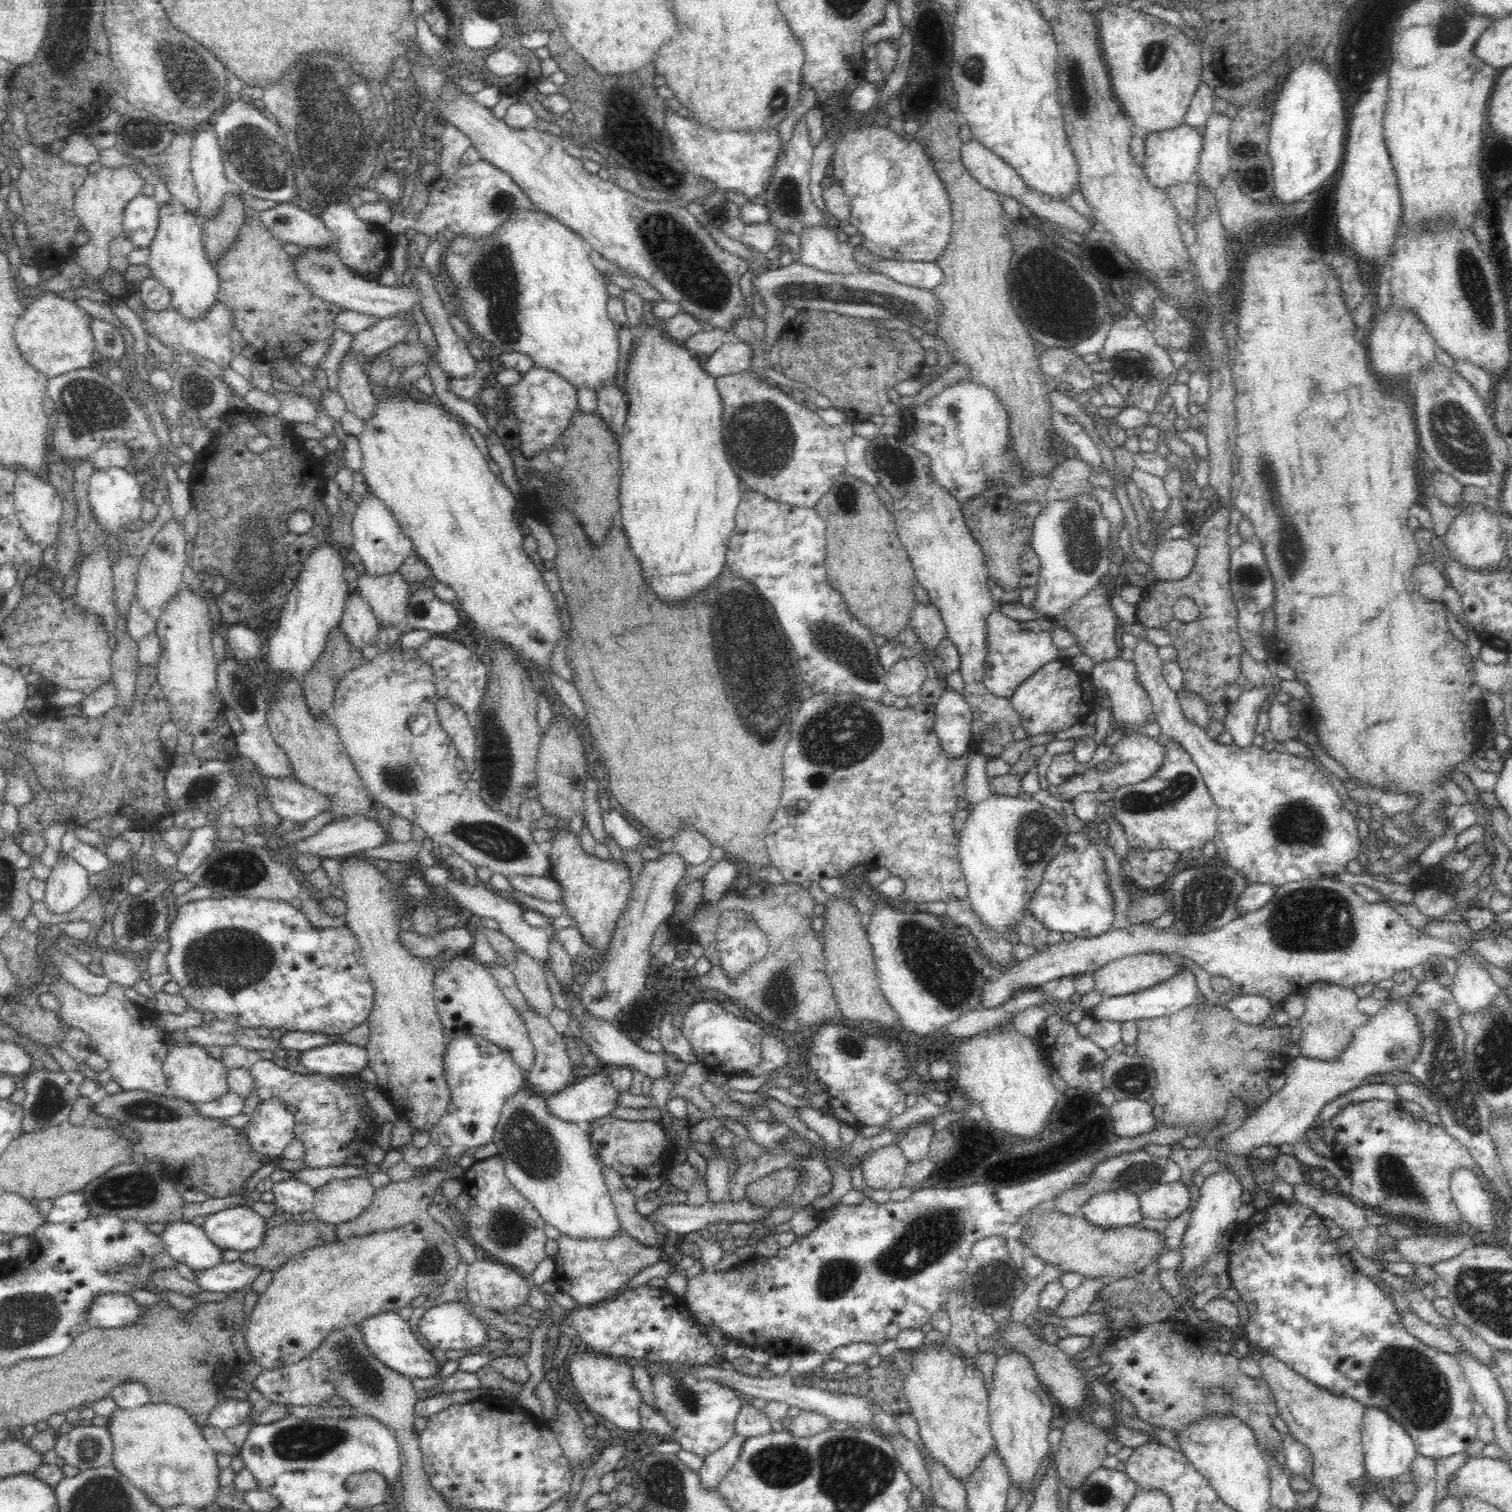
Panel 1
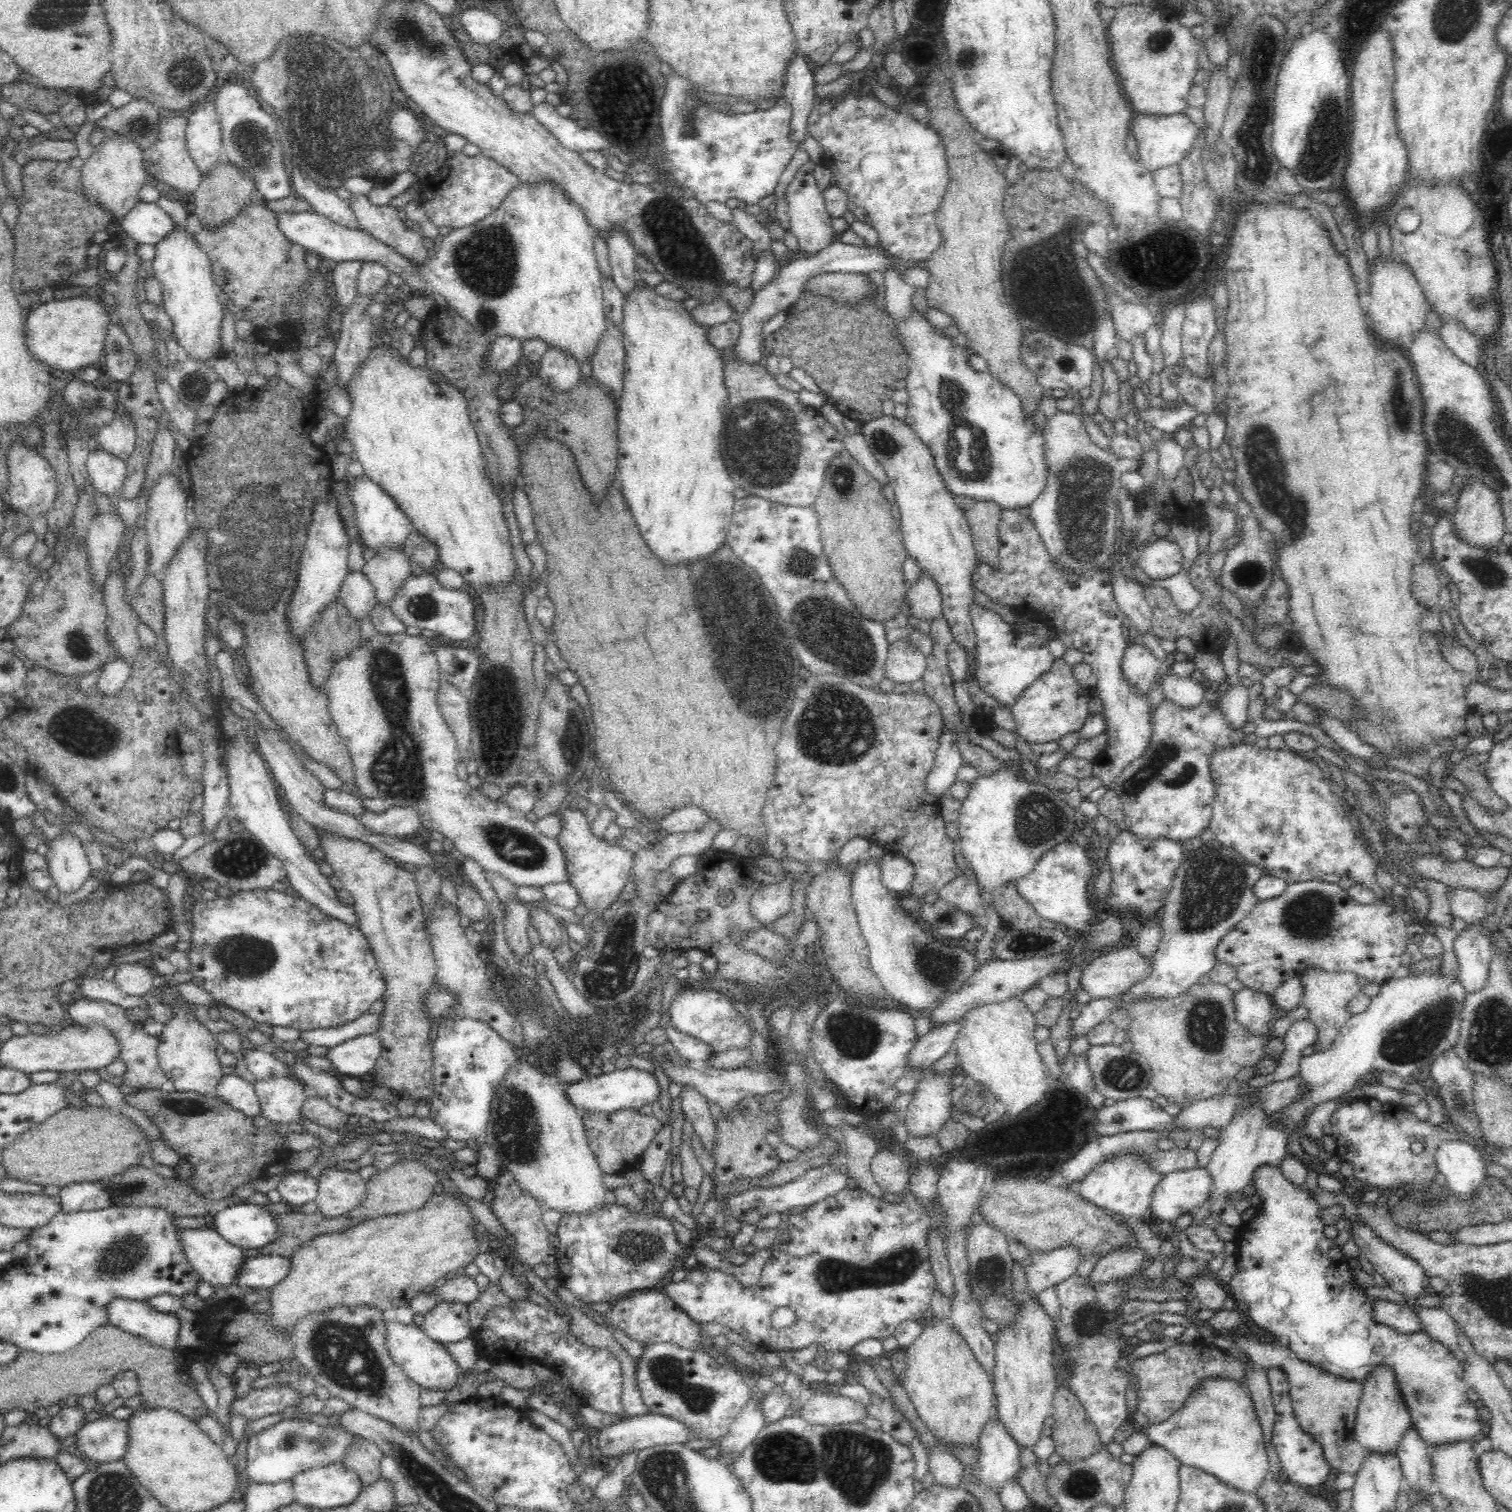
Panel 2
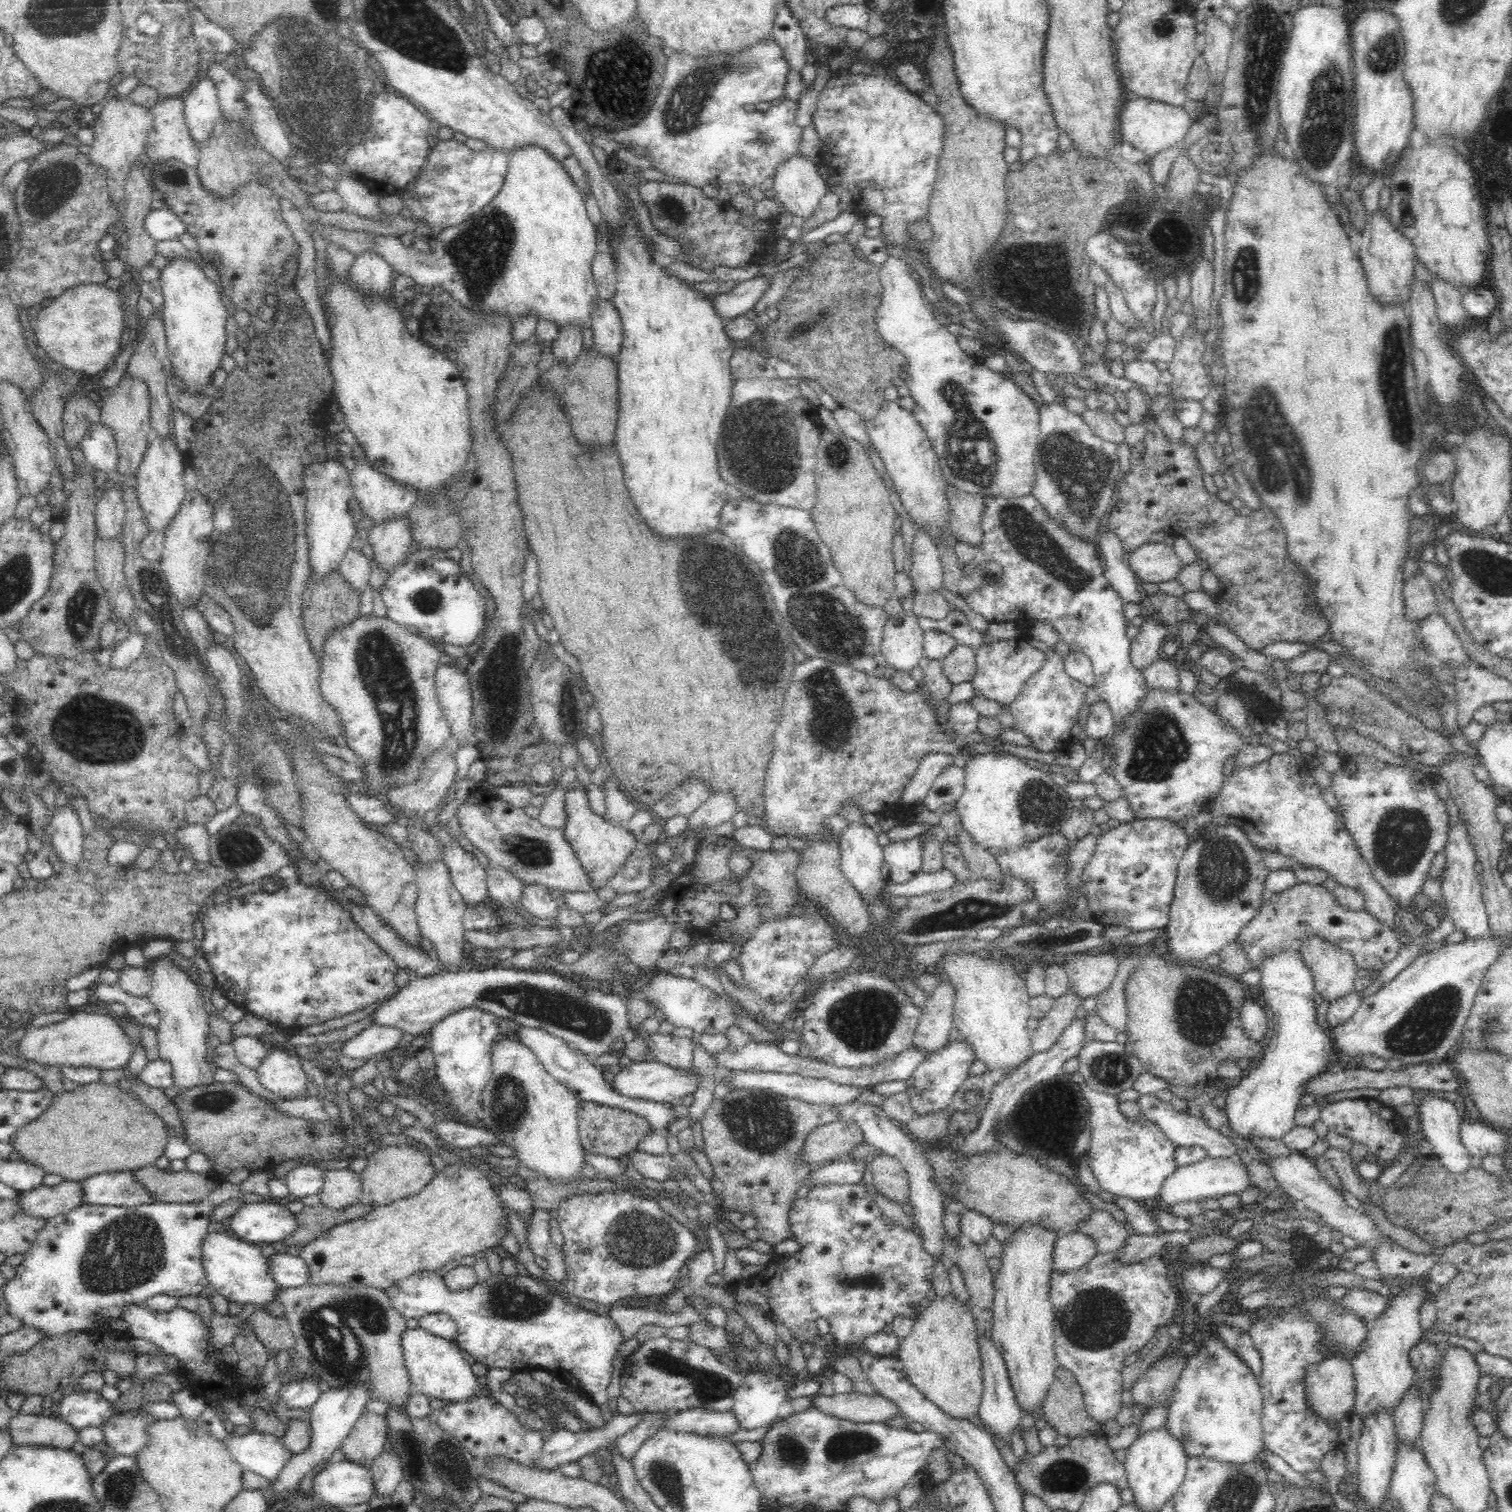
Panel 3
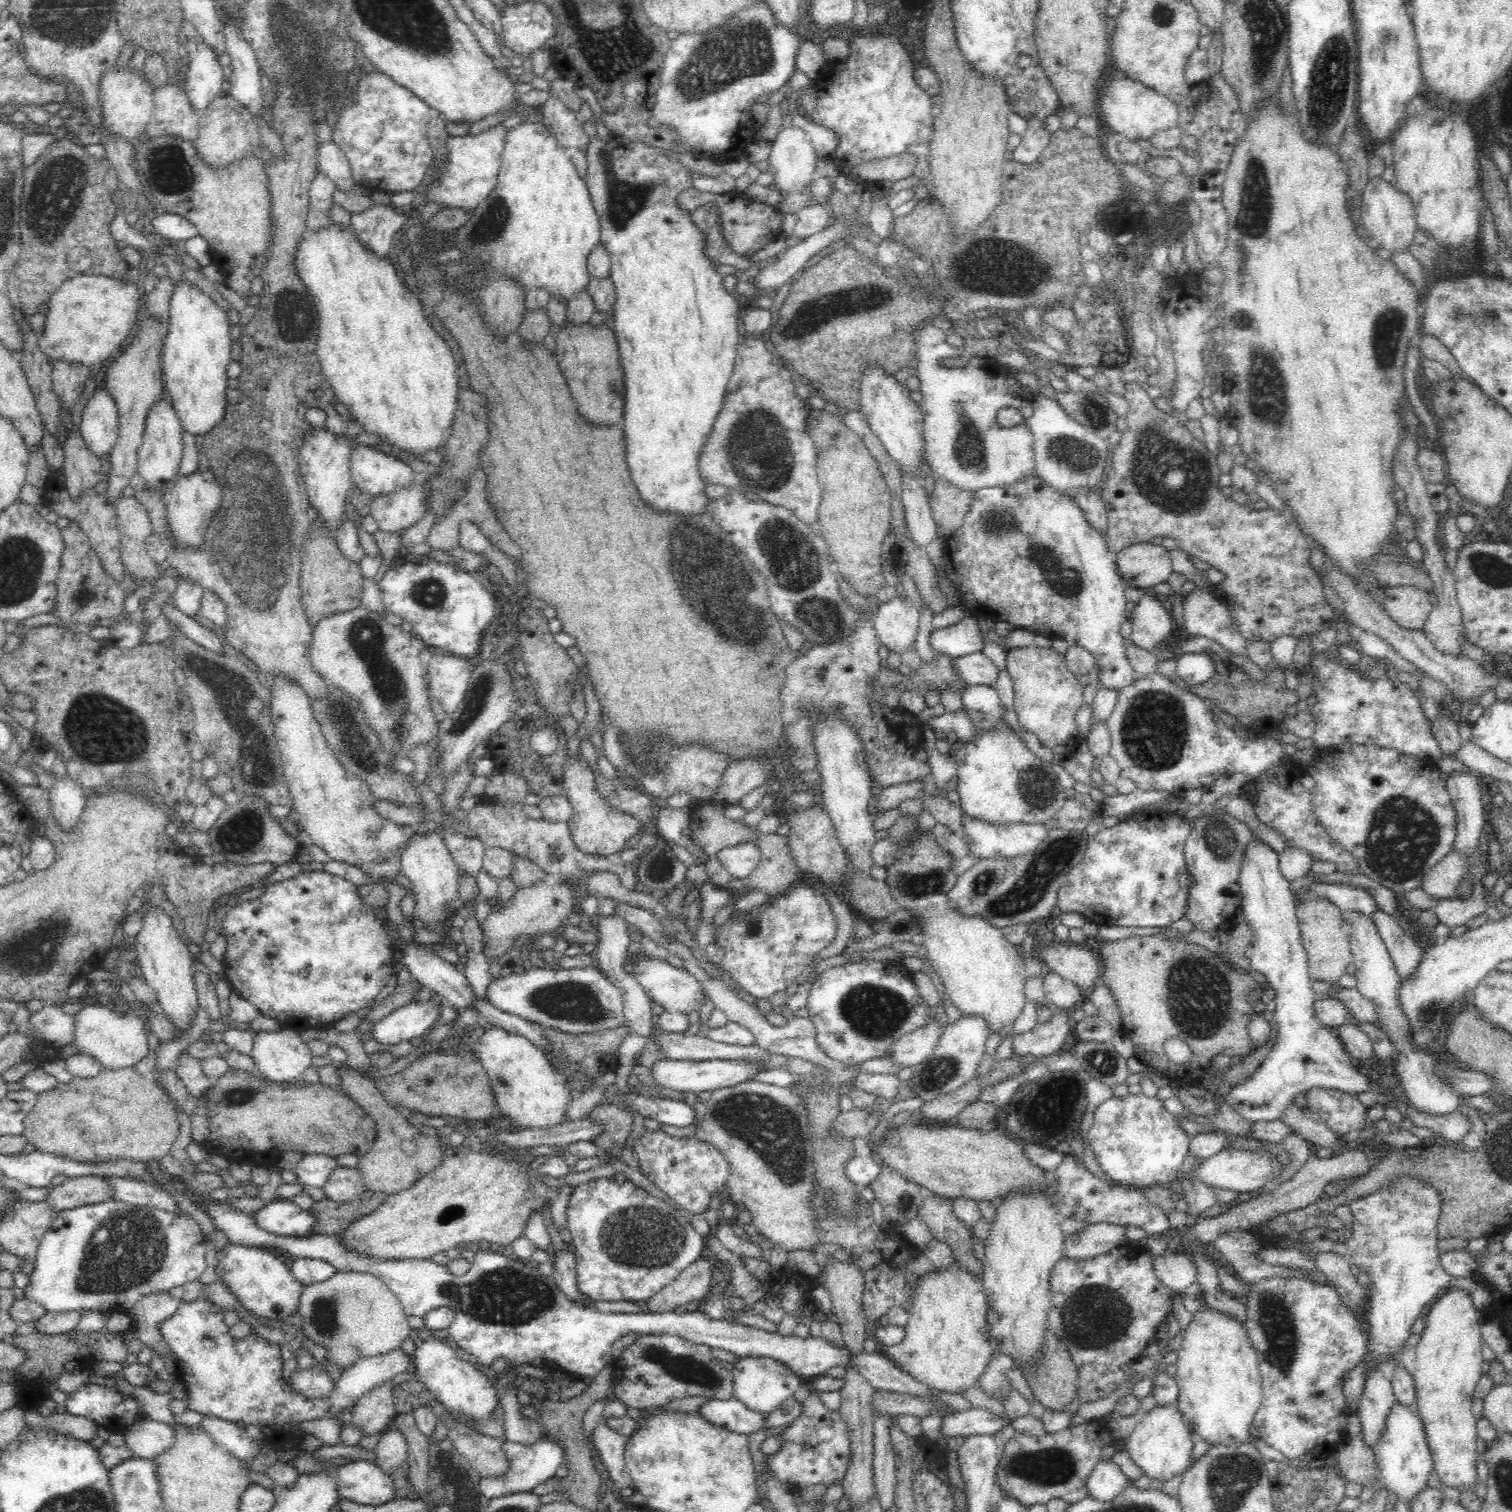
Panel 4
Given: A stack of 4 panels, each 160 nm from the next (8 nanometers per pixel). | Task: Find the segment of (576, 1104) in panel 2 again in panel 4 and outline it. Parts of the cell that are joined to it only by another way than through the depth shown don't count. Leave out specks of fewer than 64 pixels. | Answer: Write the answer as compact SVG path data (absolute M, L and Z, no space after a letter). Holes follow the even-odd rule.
M671 1058L659 1059L650 1068L650 1074L654 1083L662 1088L677 1090L678 1092L706 1092L706 1090L717 1090L734 1086L739 1082L750 1081L750 1078L761 1070L744 1061L726 1060L672 1060Z

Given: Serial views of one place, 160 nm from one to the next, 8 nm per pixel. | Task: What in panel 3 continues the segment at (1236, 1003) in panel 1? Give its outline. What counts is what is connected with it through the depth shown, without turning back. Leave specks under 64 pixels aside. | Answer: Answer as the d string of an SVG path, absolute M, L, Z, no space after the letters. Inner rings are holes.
M1244 998L1239 1010L1239 1020L1244 1033L1252 1041L1261 1041L1270 1034L1272 1019L1269 1011L1250 998Z

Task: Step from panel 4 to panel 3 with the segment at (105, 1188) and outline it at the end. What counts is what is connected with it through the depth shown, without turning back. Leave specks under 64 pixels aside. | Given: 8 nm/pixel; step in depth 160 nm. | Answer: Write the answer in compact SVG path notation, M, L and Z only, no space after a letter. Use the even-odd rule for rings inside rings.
M64 1180L54 1186L39 1186L34 1190L19 1193L14 1201L22 1209L22 1213L48 1220L82 1205L82 1183Z

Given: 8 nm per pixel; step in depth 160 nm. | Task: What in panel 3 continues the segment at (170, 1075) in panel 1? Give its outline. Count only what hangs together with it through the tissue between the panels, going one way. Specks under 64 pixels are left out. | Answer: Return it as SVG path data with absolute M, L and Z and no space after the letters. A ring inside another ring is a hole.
M162 958L154 964L154 975L151 977L151 989L147 994L150 1002L159 1010L161 1022L156 1029L157 1050L160 1060L166 1060L172 1067L173 1084L178 1088L189 1089L198 1085L210 1085L214 1080L217 1064L210 1062L207 1038L211 1034L209 1014L204 1009L205 999L199 991L199 985L194 977L190 977L182 968L178 968L172 960Z

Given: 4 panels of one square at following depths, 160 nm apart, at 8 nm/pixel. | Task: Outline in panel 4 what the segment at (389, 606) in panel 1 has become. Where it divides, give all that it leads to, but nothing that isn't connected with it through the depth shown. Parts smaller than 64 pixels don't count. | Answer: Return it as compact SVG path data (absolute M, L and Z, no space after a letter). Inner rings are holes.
M425 481L414 483L406 490L374 497L371 502L371 515L378 530L398 535L405 532L422 518L428 496L429 484Z

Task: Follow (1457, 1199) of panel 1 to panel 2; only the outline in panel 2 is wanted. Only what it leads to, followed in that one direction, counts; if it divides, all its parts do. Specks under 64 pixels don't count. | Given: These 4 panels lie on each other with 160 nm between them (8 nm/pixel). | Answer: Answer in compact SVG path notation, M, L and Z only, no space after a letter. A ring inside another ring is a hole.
M1464 1137L1437 1148L1438 1169L1455 1195L1469 1197L1481 1187L1487 1174L1486 1162L1480 1153Z

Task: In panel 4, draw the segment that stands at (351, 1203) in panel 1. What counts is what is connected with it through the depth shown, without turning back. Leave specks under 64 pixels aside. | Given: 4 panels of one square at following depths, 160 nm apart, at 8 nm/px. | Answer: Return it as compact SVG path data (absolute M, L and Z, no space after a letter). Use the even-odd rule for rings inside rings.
M337 1167L323 1186L325 1198L347 1203L365 1190L361 1173L357 1168Z

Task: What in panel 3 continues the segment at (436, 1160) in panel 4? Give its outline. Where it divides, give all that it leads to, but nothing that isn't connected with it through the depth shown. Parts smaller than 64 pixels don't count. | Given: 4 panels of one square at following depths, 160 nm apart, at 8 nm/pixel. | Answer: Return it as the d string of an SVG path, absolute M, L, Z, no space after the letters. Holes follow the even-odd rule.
M412 1142L408 1146L386 1145L366 1159L366 1170L360 1174L363 1187L358 1202L376 1207L416 1196L436 1174L426 1150Z

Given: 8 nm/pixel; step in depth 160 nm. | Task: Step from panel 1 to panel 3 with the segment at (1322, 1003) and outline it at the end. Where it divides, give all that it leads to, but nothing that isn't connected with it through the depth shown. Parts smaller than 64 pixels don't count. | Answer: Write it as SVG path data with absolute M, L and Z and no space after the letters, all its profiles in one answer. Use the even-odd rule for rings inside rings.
M1310 938L1310 940L1306 940L1306 944L1302 946L1299 954L1302 956L1308 971L1314 977L1315 992L1323 1000L1327 1000L1329 1006L1337 998L1354 991L1354 981L1357 979L1358 966L1355 964L1355 959L1348 952L1343 952L1334 944L1325 942L1320 938Z

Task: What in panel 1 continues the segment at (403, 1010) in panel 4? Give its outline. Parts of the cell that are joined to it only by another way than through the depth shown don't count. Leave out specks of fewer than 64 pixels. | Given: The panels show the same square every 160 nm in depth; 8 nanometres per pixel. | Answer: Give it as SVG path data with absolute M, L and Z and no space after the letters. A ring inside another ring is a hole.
M330 1043L301 1052L297 1062L313 1073L356 1077L362 1068L367 1067L366 1047Z

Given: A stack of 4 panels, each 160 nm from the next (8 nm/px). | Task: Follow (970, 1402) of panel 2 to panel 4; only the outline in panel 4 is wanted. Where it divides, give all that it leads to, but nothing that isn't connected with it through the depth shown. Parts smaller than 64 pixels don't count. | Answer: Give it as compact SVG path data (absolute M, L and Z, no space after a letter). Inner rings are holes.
M953 1261L947 1271L932 1272L919 1276L910 1288L909 1319L907 1320L904 1338L894 1346L882 1345L879 1351L888 1356L898 1369L908 1372L916 1381L922 1382L930 1390L940 1393L958 1395L967 1389L976 1387L980 1376L985 1372L993 1355L997 1354L996 1344L989 1338L986 1312L988 1297L985 1293L983 1279L962 1269Z

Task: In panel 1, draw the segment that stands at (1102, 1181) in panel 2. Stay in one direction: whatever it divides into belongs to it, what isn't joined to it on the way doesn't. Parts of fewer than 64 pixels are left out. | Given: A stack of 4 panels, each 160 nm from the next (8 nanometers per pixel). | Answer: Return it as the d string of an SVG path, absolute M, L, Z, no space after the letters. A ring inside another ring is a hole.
M1126 1189L1094 1194L1081 1206L1080 1215L1094 1227L1125 1227L1140 1224L1142 1220L1138 1195Z

